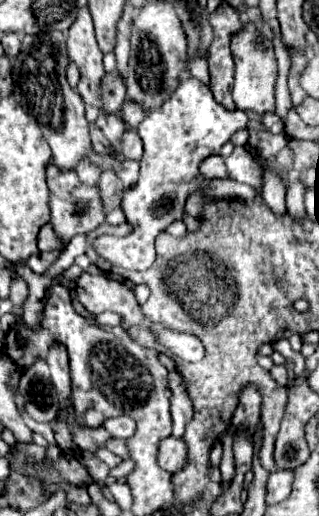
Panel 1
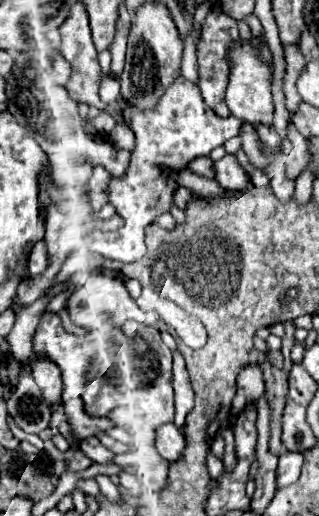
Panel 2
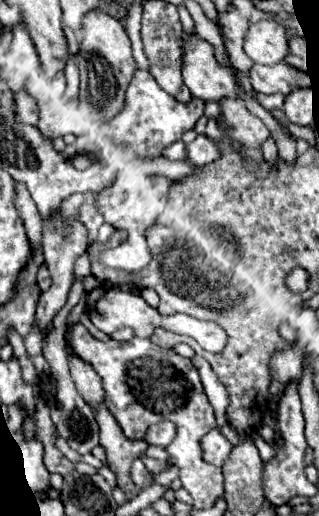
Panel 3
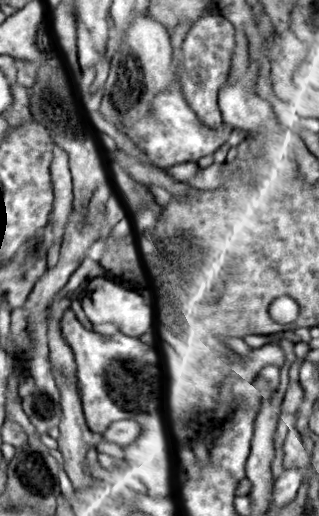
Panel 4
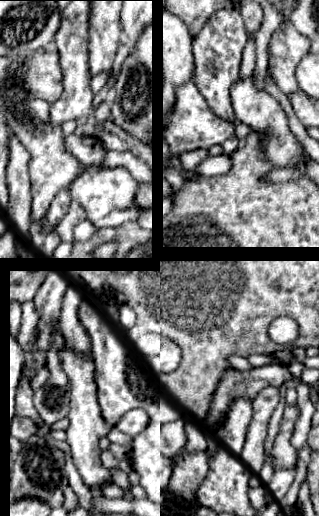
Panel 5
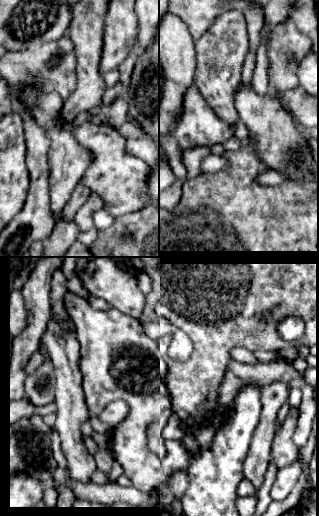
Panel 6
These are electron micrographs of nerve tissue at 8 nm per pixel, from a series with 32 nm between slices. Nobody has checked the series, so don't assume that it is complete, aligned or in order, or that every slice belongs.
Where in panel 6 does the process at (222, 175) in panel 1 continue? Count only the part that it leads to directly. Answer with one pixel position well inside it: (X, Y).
(193, 158)

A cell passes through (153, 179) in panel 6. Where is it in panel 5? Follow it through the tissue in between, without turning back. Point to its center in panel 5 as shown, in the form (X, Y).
(147, 198)

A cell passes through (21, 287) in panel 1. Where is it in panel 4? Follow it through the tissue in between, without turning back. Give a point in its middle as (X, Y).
(19, 319)

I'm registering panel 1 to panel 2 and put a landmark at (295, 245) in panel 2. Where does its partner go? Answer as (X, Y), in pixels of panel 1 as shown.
(295, 254)

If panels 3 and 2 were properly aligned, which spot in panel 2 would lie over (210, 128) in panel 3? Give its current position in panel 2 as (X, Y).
(238, 153)

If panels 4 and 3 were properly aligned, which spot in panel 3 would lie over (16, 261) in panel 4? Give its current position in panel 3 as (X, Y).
(10, 295)

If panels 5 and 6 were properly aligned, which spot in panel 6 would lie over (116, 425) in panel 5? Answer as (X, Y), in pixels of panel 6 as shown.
(100, 415)

